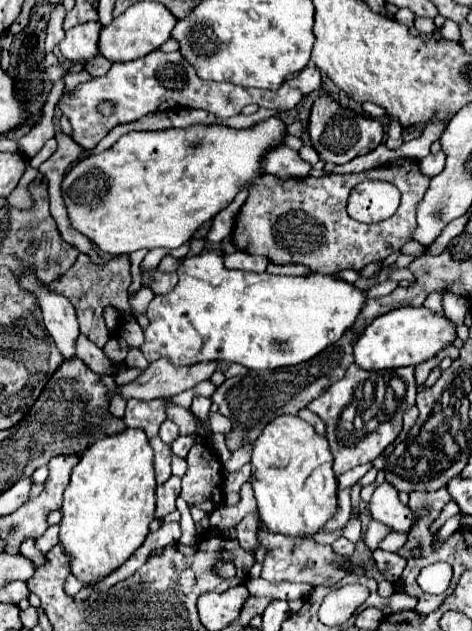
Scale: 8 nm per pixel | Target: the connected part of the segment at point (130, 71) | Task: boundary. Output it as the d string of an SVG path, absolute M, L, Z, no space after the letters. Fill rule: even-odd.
M155 50L149 56L133 62L115 62L105 76L93 78L89 82L79 84L73 90L73 96L65 96L59 102L59 108L69 118L73 126L73 140L83 148L91 150L97 146L101 138L105 138L115 126L127 124L143 118L151 112L167 112L169 108L203 108L217 118L231 118L241 114L247 104L257 104L263 108L289 110L293 108L305 94L311 94L321 88L321 72L315 66L307 66L297 76L281 84L279 90L263 90L263 88L241 88L237 84L225 82L207 82L201 80L181 52L161 52ZM101 100L111 100L115 104L115 112L111 116L103 116L97 112L97 104Z

